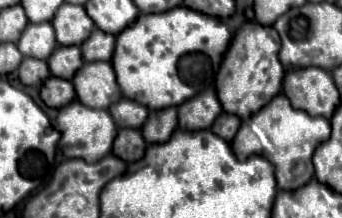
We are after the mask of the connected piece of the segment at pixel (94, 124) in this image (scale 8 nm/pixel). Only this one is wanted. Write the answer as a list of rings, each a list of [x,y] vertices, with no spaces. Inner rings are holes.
[[[77,100],[59,110],[57,130],[61,134],[61,140],[59,140],[61,152],[67,158],[81,158],[81,160],[87,160],[87,162],[101,160],[105,154],[109,154],[111,146],[113,146],[113,140],[117,136],[117,126],[111,120],[111,114],[107,110],[87,108]]]

